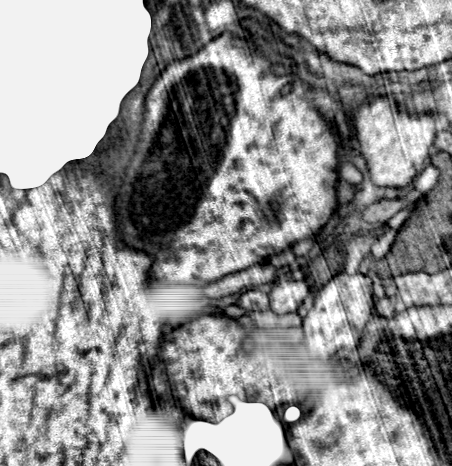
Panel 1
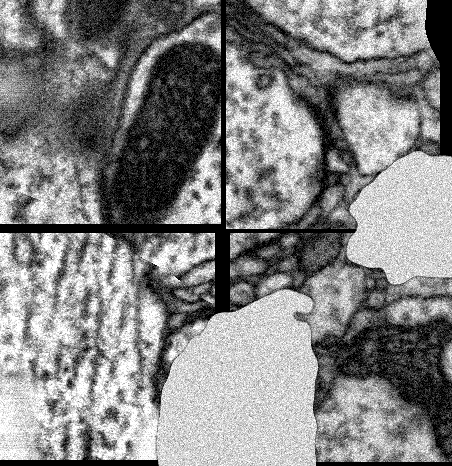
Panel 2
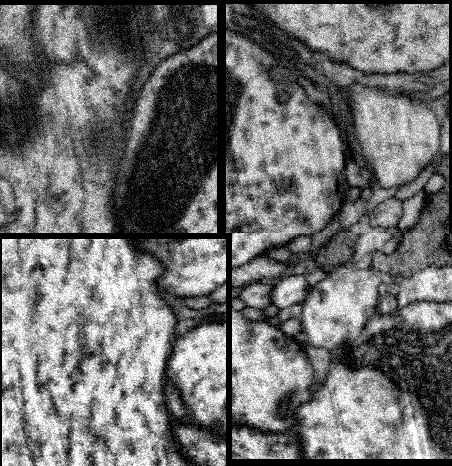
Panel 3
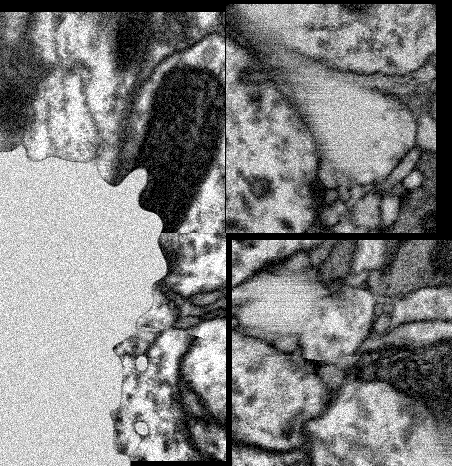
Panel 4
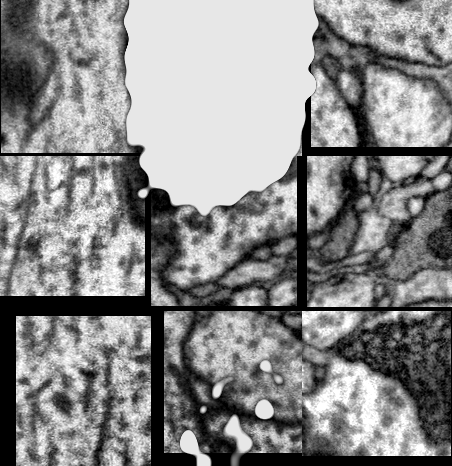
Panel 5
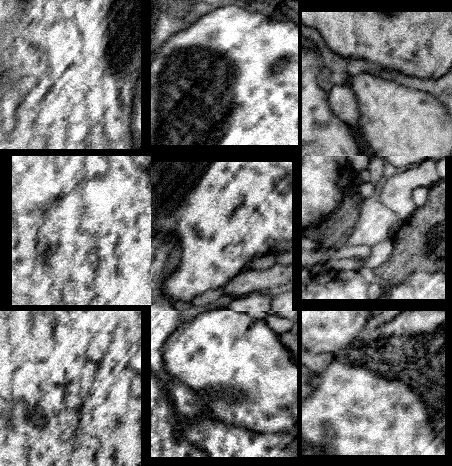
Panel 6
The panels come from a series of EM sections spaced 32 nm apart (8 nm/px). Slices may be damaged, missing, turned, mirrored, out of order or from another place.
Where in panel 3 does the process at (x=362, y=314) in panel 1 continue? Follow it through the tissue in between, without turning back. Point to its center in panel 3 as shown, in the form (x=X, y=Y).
(x=339, y=306)

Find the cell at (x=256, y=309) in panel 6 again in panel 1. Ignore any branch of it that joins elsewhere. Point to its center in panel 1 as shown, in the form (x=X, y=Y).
(x=251, y=300)

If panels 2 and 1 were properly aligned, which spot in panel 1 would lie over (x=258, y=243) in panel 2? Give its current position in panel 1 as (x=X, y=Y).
(x=270, y=252)

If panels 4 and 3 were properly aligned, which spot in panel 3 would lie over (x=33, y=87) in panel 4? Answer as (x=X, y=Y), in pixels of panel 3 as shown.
(x=34, y=83)

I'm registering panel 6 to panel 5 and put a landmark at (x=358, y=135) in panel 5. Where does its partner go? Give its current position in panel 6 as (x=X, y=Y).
(x=355, y=150)

